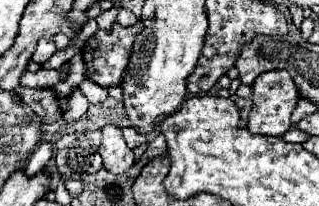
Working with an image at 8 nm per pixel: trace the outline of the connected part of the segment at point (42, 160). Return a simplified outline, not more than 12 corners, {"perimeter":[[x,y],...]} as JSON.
{"perimeter":[[40,142],[26,166],[28,174],[42,170],[52,158],[52,146]]}

